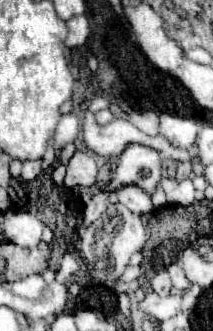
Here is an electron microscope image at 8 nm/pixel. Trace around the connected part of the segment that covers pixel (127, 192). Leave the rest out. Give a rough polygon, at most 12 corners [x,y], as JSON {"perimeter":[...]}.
{"perimeter":[[122,185],[116,197],[132,213],[154,209],[150,195],[138,185]]}

